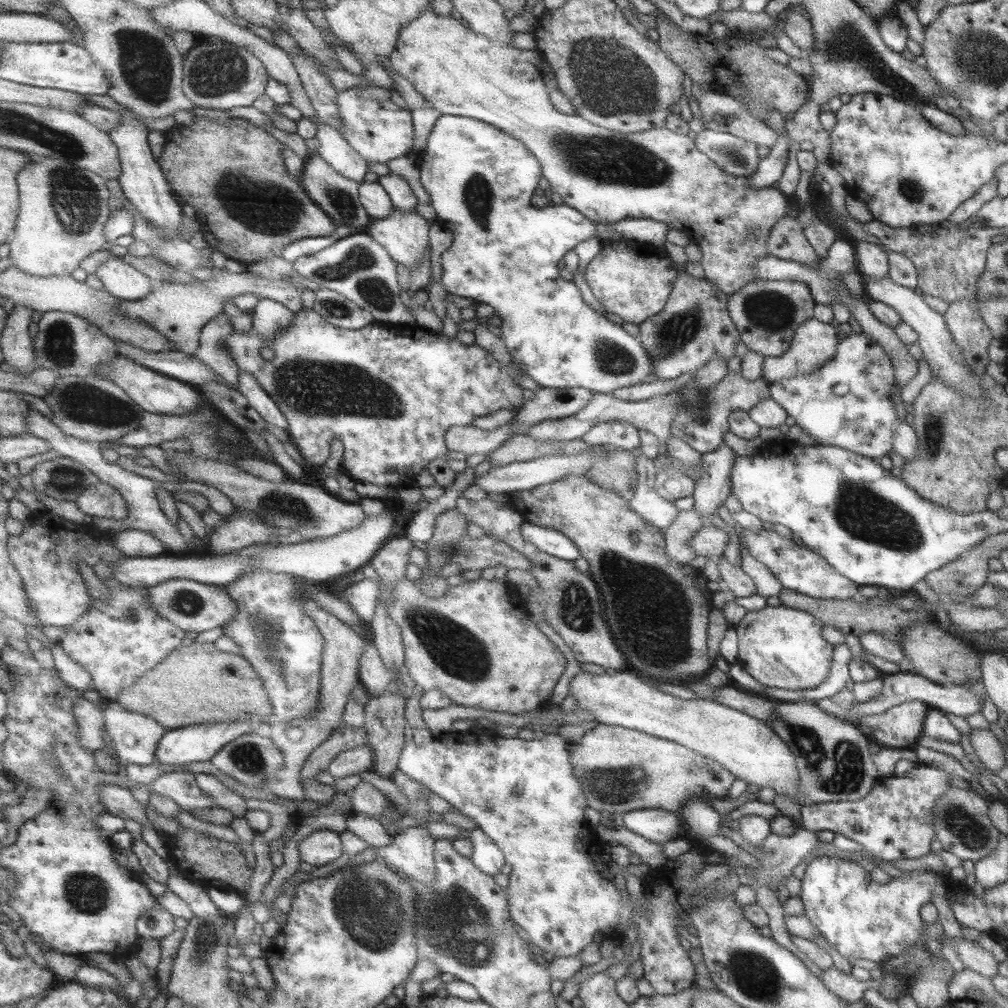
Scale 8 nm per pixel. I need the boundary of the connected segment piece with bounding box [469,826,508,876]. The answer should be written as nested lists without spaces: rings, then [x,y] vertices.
[[[481,827],[470,830],[469,839],[474,844],[472,859],[483,872],[495,876],[508,864],[502,848]]]

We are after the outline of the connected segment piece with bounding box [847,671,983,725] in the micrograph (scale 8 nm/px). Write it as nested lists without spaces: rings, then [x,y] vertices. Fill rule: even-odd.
[[[900,672],[889,673],[883,675],[883,686],[881,687],[881,693],[875,698],[868,700],[867,702],[857,703],[855,702],[849,711],[847,711],[847,721],[855,725],[856,721],[861,718],[866,718],[869,714],[879,714],[879,712],[885,712],[892,706],[907,702],[907,701],[921,701],[927,704],[929,707],[938,708],[944,714],[954,714],[955,716],[969,716],[969,714],[975,714],[981,710],[981,704],[983,699],[977,697],[973,691],[963,687],[962,685],[945,684],[940,685],[927,678],[923,678],[921,675]]]

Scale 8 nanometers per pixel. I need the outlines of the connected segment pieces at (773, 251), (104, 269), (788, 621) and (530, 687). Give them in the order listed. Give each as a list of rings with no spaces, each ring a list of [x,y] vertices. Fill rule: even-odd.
[[[781,217],[769,231],[767,254],[782,260],[803,264],[809,269],[818,266],[818,257],[799,227],[796,218]]]
[[[117,256],[107,260],[95,274],[103,282],[104,288],[120,300],[145,299],[157,285],[147,273]]]
[[[765,606],[761,610],[747,611],[737,624],[736,631],[739,654],[737,663],[763,686],[785,690],[805,690],[818,687],[829,675],[833,645],[821,638],[822,622],[819,619],[785,606]]]
[[[480,577],[476,580],[465,581],[463,584],[460,584],[460,586],[452,586],[442,598],[437,599],[427,597],[420,590],[417,581],[403,579],[395,583],[390,598],[386,600],[386,610],[387,613],[391,614],[391,618],[401,626],[403,640],[406,646],[406,667],[408,668],[410,678],[417,685],[420,685],[423,691],[433,690],[433,688],[443,690],[454,703],[463,706],[484,708],[518,715],[523,712],[531,712],[531,710],[540,710],[551,700],[559,678],[565,674],[565,670],[567,670],[567,666],[569,666],[565,654],[539,630],[538,624],[531,619],[530,612],[525,605],[525,599],[522,597],[519,588],[511,585],[505,577],[492,580],[486,580]]]

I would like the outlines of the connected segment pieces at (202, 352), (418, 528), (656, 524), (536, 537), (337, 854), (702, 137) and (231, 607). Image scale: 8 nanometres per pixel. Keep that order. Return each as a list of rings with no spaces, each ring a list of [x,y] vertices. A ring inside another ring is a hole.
[[[224,312],[217,314],[209,324],[205,324],[205,328],[201,330],[199,336],[199,350],[197,356],[203,362],[209,364],[215,372],[219,372],[226,384],[231,387],[239,386],[239,364],[235,360],[235,356],[229,352],[229,348],[223,344],[225,337],[231,335],[235,328],[230,317]]]
[[[467,467],[465,472],[456,474],[454,482],[444,488],[442,496],[429,500],[425,508],[410,514],[402,534],[409,538],[411,542],[428,543],[434,536],[435,519],[439,513],[456,507],[457,498],[472,483],[475,476],[475,471],[472,467]]]
[[[640,447],[632,449],[636,462],[636,483],[631,498],[627,500],[631,510],[637,512],[645,523],[655,529],[665,530],[677,517],[679,510],[675,509],[672,502],[668,502],[657,495],[652,486],[649,486],[646,478],[646,460]]]
[[[526,521],[522,527],[523,537],[543,552],[557,556],[563,560],[577,560],[582,554],[577,544],[569,536],[559,530],[545,528]]]
[[[321,828],[306,836],[299,845],[300,861],[317,867],[320,871],[328,869],[329,864],[341,858],[344,853],[341,832]]]
[[[703,129],[696,133],[694,144],[715,166],[735,177],[754,173],[760,160],[753,141],[745,141],[728,132]]]
[[[171,579],[157,586],[149,587],[148,606],[153,612],[173,621],[179,628],[193,632],[205,632],[211,628],[221,627],[235,618],[240,612],[240,605],[234,602],[223,586],[210,585],[191,579]]]

